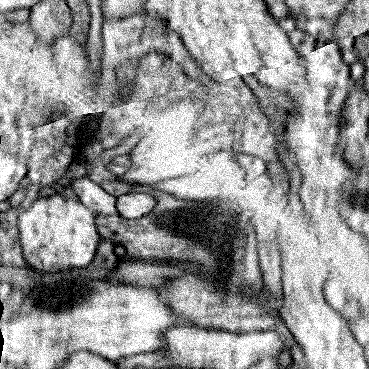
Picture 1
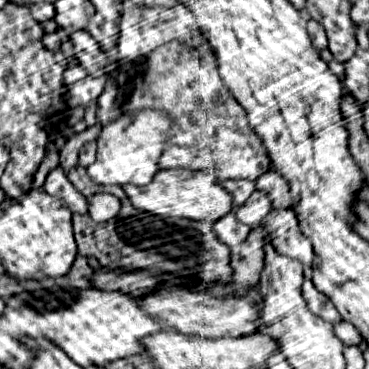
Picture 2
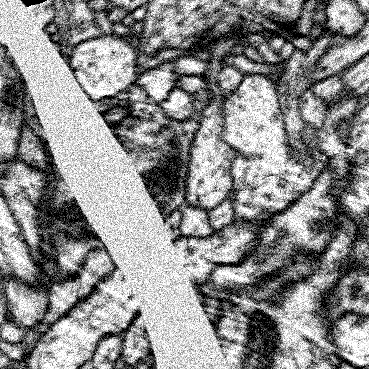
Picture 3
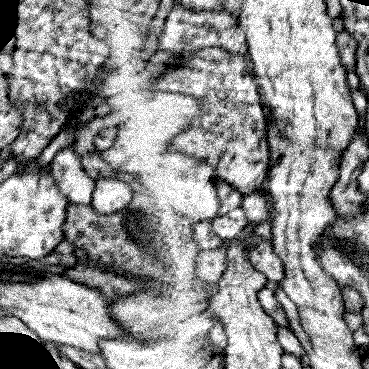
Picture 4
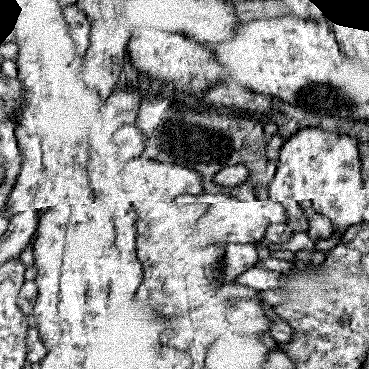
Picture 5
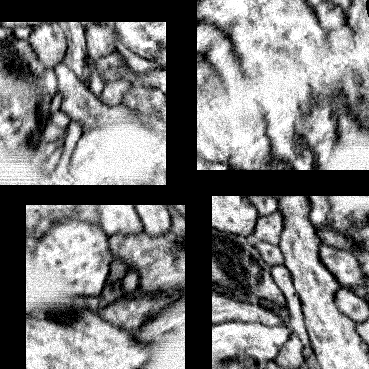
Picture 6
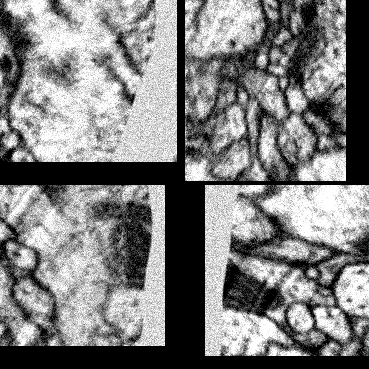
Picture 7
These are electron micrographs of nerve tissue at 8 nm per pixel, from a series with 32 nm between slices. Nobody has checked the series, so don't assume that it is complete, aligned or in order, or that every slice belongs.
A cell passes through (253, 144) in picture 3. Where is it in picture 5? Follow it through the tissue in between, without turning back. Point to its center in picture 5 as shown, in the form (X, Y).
(237, 214)

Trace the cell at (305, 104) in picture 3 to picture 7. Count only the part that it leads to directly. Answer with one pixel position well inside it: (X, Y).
(227, 91)

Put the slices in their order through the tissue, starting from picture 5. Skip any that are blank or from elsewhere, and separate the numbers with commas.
5, 2, 4, 1, 7, 6, 3

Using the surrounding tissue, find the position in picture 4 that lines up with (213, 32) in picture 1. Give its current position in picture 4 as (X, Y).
(277, 34)

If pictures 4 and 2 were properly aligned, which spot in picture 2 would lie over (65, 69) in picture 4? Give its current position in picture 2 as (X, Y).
(33, 91)

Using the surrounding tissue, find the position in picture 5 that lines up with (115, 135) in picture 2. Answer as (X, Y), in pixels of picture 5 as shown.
(239, 235)

